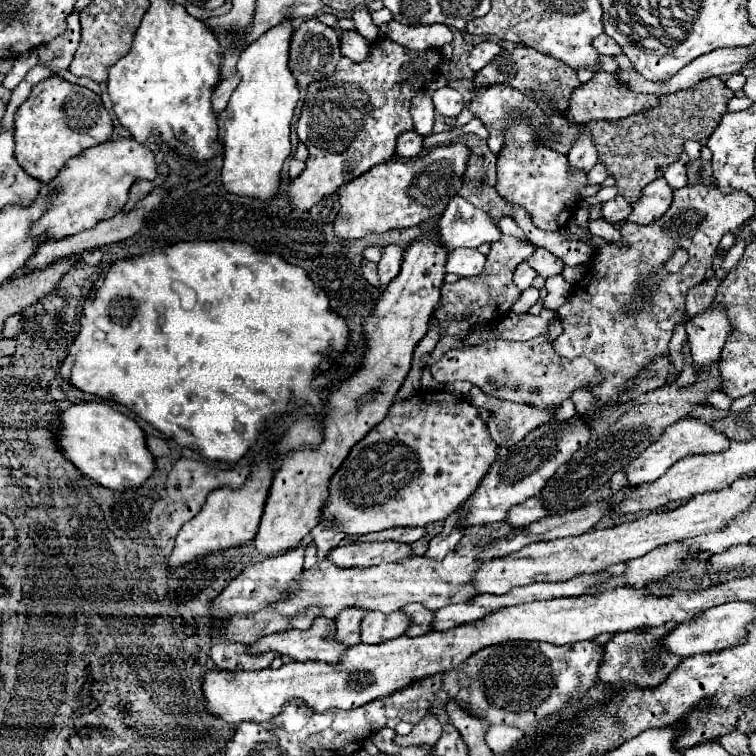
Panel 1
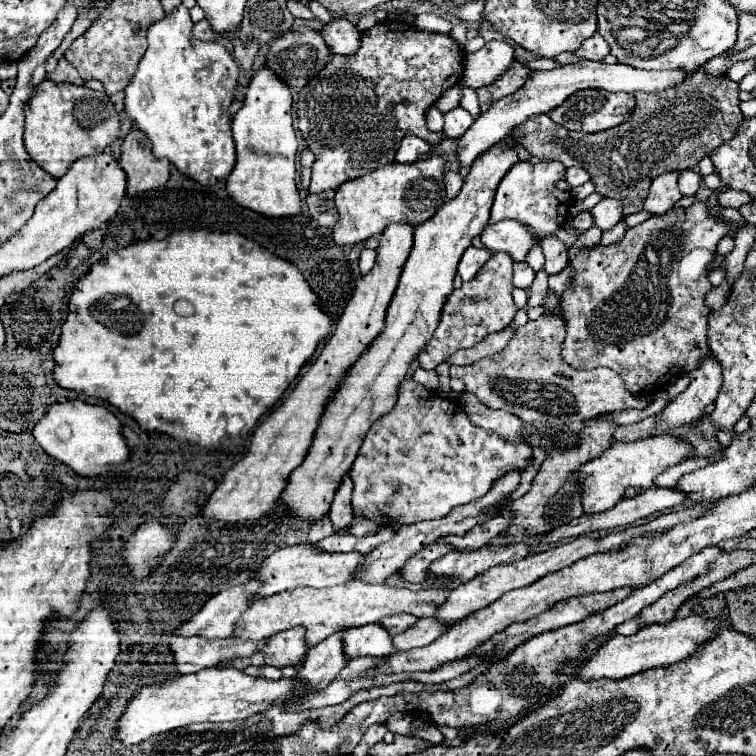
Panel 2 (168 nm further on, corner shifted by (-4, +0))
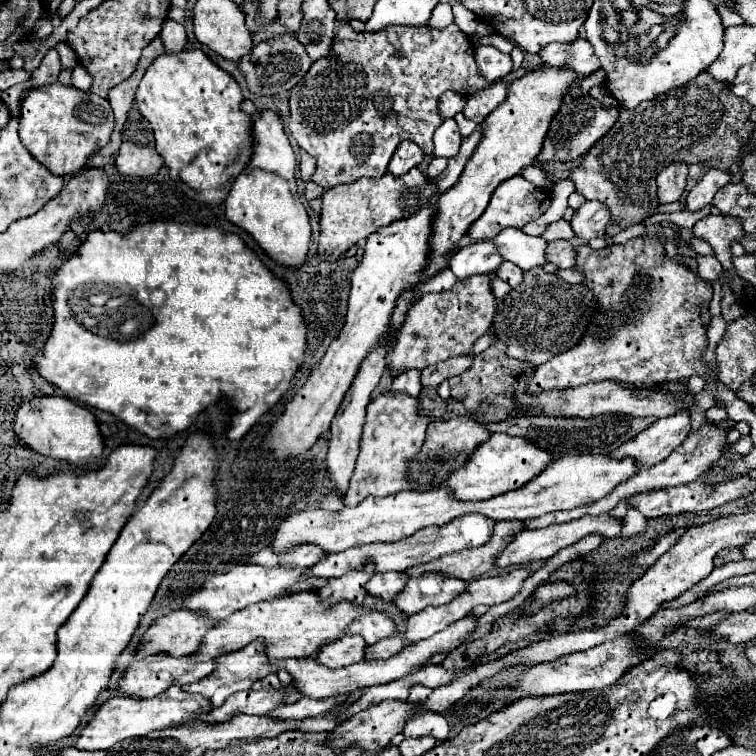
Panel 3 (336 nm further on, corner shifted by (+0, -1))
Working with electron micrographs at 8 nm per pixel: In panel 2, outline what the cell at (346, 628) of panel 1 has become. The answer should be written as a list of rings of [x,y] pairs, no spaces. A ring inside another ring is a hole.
[[[346,628],[336,630],[336,634],[328,636],[324,642],[308,648],[302,670],[298,670],[308,686],[328,686],[328,682],[332,682],[332,678],[344,668],[344,632]]]

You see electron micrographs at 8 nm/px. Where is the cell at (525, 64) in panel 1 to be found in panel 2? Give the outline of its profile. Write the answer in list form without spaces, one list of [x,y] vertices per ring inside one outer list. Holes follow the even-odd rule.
[[[514,60],[512,66],[500,78],[496,78],[492,84],[476,90],[478,100],[480,100],[480,110],[488,110],[488,106],[492,106],[492,102],[504,98],[506,94],[514,94],[520,86],[524,86],[526,76],[530,76],[530,68],[526,68],[522,62]]]

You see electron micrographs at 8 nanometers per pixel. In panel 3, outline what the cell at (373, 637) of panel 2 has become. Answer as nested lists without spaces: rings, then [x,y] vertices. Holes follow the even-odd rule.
[[[342,635],[340,639],[324,645],[316,653],[316,661],[328,669],[348,667],[364,659],[364,639],[360,635]]]

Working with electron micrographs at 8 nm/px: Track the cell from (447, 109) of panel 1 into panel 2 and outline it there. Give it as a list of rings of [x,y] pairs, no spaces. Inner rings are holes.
[[[456,106],[444,114],[444,134],[448,138],[460,138],[470,124],[472,124],[472,116],[462,106]]]

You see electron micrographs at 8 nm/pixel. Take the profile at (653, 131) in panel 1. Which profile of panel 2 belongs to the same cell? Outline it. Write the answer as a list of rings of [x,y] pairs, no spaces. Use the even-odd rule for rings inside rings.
[[[694,74],[688,82],[664,94],[642,94],[642,98],[636,98],[632,118],[610,130],[596,134],[572,132],[556,124],[548,114],[534,114],[518,124],[510,132],[510,138],[516,138],[516,142],[538,160],[558,160],[566,168],[586,168],[596,184],[596,192],[620,200],[626,216],[642,210],[648,188],[656,176],[694,168],[704,154],[710,154],[720,142],[732,138],[744,120],[738,104],[736,82],[728,80],[724,74],[712,78]]]

